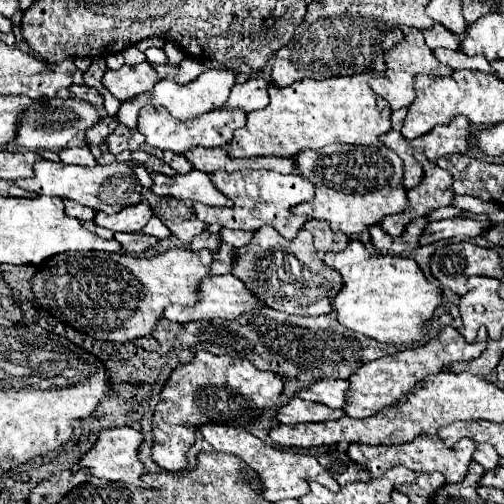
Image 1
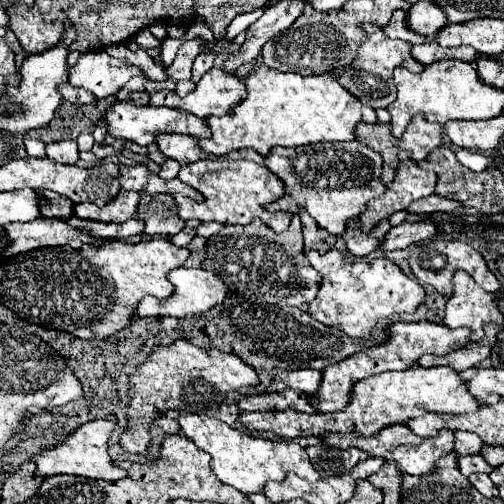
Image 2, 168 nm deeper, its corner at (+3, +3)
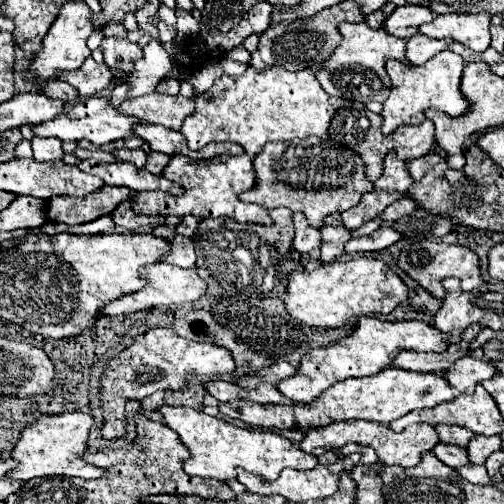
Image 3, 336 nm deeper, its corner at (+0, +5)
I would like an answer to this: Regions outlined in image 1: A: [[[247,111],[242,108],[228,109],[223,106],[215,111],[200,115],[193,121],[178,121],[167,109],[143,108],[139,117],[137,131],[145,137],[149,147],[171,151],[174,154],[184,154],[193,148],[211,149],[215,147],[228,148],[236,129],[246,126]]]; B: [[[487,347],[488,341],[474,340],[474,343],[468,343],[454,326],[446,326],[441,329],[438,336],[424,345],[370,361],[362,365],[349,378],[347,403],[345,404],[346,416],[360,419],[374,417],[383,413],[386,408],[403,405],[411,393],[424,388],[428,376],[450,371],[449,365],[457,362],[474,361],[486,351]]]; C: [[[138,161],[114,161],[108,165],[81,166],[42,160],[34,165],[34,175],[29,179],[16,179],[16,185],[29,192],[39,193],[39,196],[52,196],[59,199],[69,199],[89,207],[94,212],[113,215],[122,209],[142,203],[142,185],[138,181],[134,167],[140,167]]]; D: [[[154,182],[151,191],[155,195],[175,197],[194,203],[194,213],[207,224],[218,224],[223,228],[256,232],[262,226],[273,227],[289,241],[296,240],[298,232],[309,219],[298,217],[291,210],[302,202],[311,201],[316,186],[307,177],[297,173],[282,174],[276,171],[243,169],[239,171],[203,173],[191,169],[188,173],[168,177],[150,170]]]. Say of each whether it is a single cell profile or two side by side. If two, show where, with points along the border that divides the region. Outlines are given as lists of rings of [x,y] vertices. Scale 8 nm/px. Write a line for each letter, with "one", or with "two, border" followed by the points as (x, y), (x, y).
A: one
B: one
C: one
D: two, border (210, 174), (215, 186), (229, 198), (232, 205), (210, 205), (197, 200), (193, 202)

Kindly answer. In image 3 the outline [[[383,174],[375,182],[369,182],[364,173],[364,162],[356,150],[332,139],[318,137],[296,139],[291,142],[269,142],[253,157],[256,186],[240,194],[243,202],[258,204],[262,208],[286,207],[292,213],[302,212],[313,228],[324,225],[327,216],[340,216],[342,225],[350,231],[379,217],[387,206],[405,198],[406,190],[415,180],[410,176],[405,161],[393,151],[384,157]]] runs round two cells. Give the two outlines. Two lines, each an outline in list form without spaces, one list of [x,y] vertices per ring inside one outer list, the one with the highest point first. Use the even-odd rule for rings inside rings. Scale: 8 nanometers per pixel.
[[[318,137],[296,139],[291,142],[269,142],[253,157],[256,186],[240,194],[243,202],[258,204],[262,208],[286,207],[292,213],[302,212],[313,228],[324,225],[327,216],[340,216],[341,212],[355,208],[365,193],[373,191],[364,173],[364,162],[356,150],[332,139]]]
[[[393,151],[387,152],[383,162],[384,173],[380,179],[373,182],[373,191],[365,193],[355,208],[341,212],[342,225],[350,231],[379,217],[387,210],[387,206],[405,198],[406,190],[415,182],[406,168],[405,161],[400,160]]]

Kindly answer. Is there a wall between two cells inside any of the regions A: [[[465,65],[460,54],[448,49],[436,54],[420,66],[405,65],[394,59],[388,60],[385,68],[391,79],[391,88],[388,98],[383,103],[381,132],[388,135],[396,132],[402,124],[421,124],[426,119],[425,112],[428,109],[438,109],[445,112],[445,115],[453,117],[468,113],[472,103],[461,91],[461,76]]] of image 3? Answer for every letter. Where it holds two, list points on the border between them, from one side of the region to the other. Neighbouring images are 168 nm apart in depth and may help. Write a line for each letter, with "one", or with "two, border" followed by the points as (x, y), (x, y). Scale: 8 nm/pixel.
A: one

